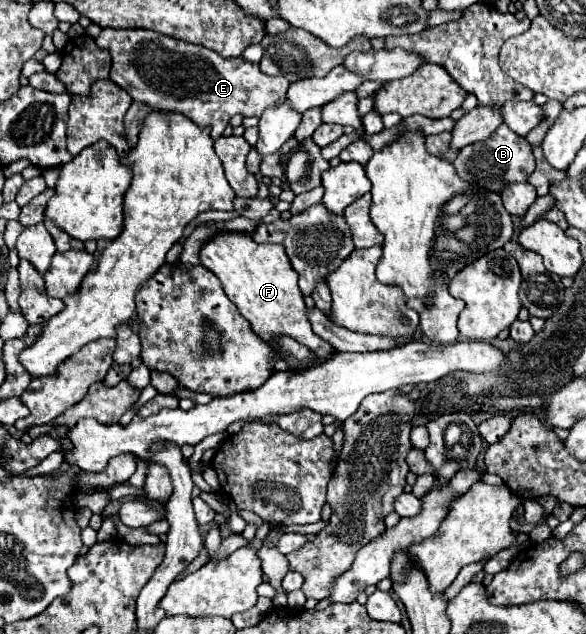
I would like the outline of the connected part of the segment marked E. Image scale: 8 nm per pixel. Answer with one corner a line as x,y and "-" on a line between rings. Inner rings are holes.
102,29
102,33
96,37
96,45
110,51
112,55
112,69
110,69
110,79
120,85
128,95
138,101
146,103
150,109
164,109
164,111
176,111
186,117
190,117
194,123
202,127
210,127
212,139
218,139
230,119
234,115
242,117
260,117
264,109
278,105
286,99
286,89
290,82
286,77
268,77
262,75
258,69
258,63
248,63
240,57
236,59
224,59
218,53
194,45
194,43
184,43
178,39
170,39
166,35
160,35
156,31
146,31
146,29

